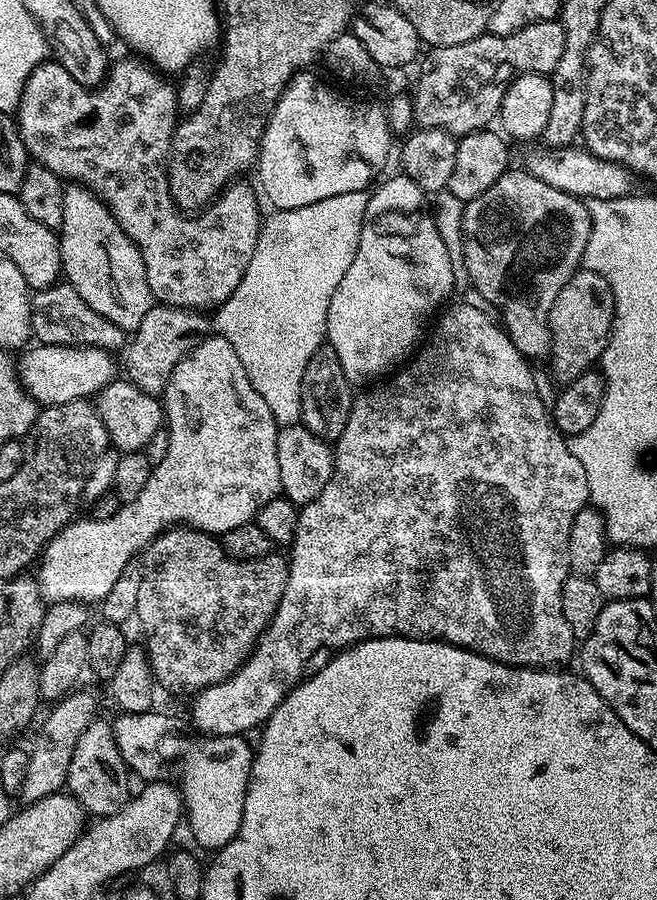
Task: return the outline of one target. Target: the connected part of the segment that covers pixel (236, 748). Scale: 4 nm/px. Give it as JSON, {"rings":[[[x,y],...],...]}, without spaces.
{"rings":[[[126,712],[114,720],[118,750],[129,769],[145,781],[161,779],[164,771],[183,754],[184,784],[182,792],[186,797],[186,824],[192,827],[192,836],[204,848],[219,850],[240,832],[242,810],[246,802],[248,779],[252,769],[253,745],[247,744],[243,735],[210,736],[201,735],[200,740],[187,744],[176,724],[164,712]]]}

